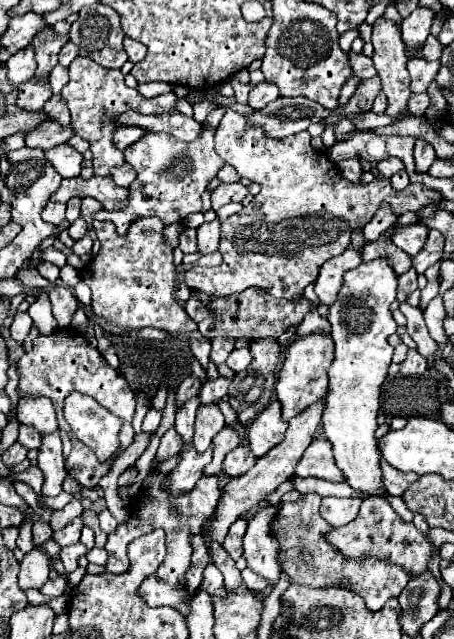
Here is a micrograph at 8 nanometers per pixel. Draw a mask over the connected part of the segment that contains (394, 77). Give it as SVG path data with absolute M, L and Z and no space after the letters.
M385 16L377 18L375 24L373 24L373 46L375 46L373 66L375 66L375 70L377 70L377 74L381 78L381 86L383 86L381 92L389 100L389 106L387 106L385 114L389 114L393 118L399 118L403 112L407 112L407 98L411 94L411 90L409 90L409 72L407 72L409 58L405 54L405 44L401 40L399 26L393 20L385 18Z

